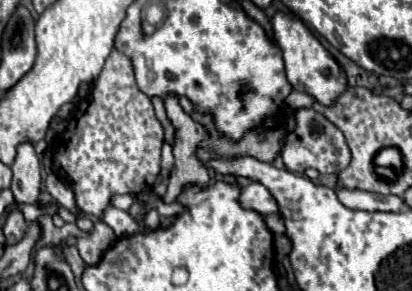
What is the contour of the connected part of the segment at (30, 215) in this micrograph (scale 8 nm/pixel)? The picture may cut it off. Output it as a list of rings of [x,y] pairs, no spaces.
[[[21,204],[18,208],[23,213],[24,218],[27,222],[35,221],[38,217],[42,215],[54,215],[54,213],[58,211],[56,207],[40,208],[37,205],[28,204]]]

